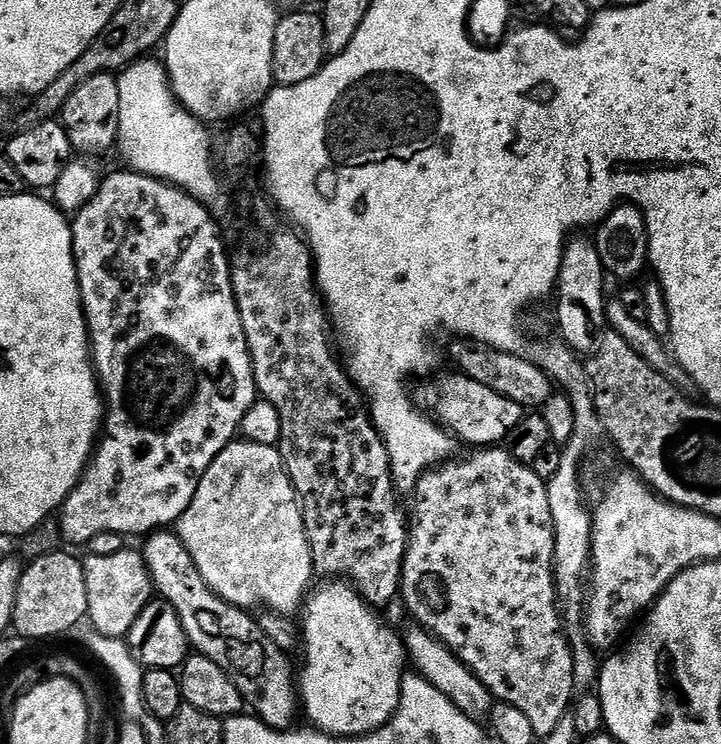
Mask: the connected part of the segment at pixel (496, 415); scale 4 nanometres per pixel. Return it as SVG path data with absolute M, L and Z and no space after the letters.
M463 374L448 376L445 380L437 382L433 388L424 392L424 400L433 408L435 419L457 441L465 440L477 449L489 446L500 446L507 441L510 430L522 422L526 410L518 406L518 402L510 402L510 398L502 398L490 386L482 386L482 382L474 382L470 377Z

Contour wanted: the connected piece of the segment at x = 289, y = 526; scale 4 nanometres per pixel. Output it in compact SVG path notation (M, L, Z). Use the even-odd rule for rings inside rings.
M243 438L227 444L210 462L198 482L198 490L174 525L174 531L186 546L194 566L214 592L235 608L280 612L289 618L303 609L313 587L312 555L306 538L300 501L280 457L279 447L256 445Z

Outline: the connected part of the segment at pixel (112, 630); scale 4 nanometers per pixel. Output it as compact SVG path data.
M125 550L118 554L88 556L83 561L88 595L87 619L102 636L127 637L130 626L142 614L142 610L154 599L152 575L139 551Z

